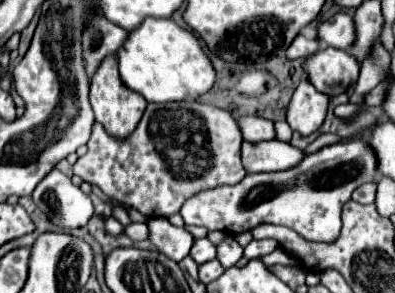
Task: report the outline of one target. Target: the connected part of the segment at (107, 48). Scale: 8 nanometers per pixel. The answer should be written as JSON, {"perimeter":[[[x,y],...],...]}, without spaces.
{"perimeter":[[[95,16],[89,22],[91,30],[85,30],[83,34],[83,58],[87,64],[87,74],[93,76],[99,62],[107,56],[117,52],[129,38],[129,32],[115,26],[103,16]]]}

